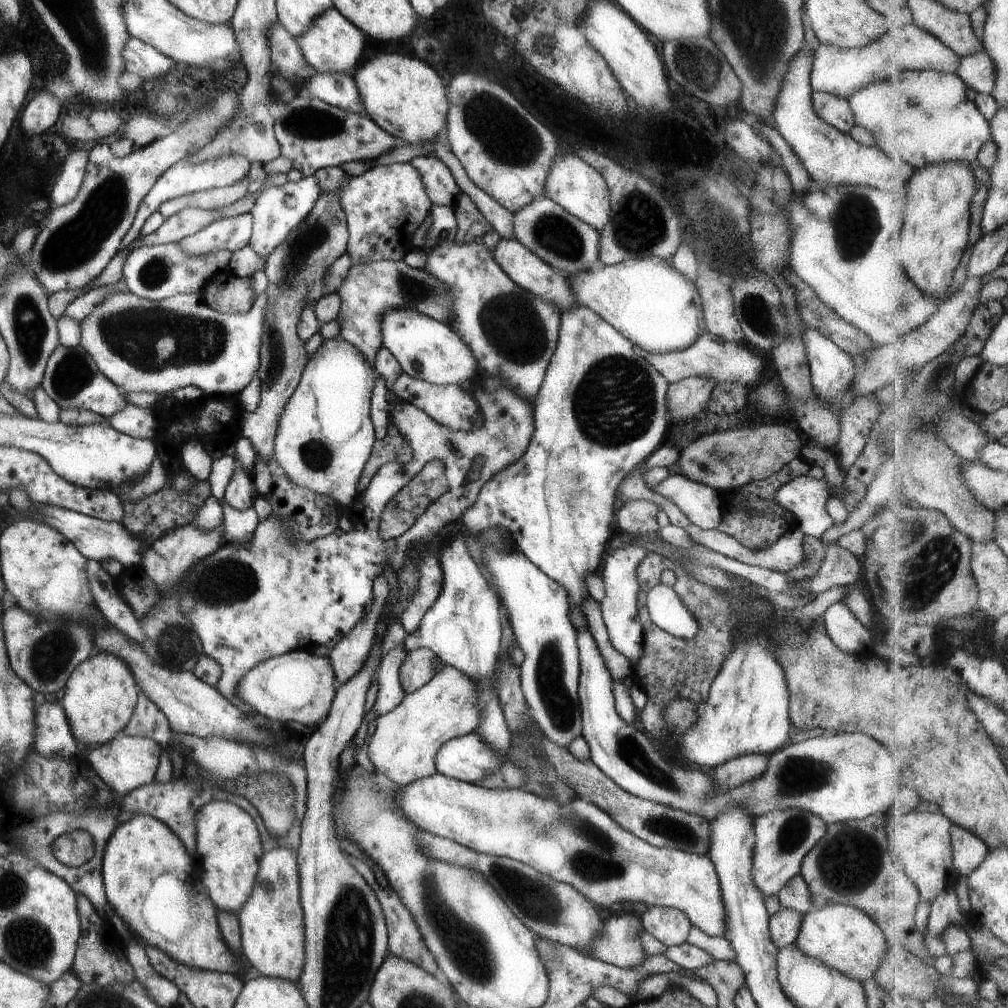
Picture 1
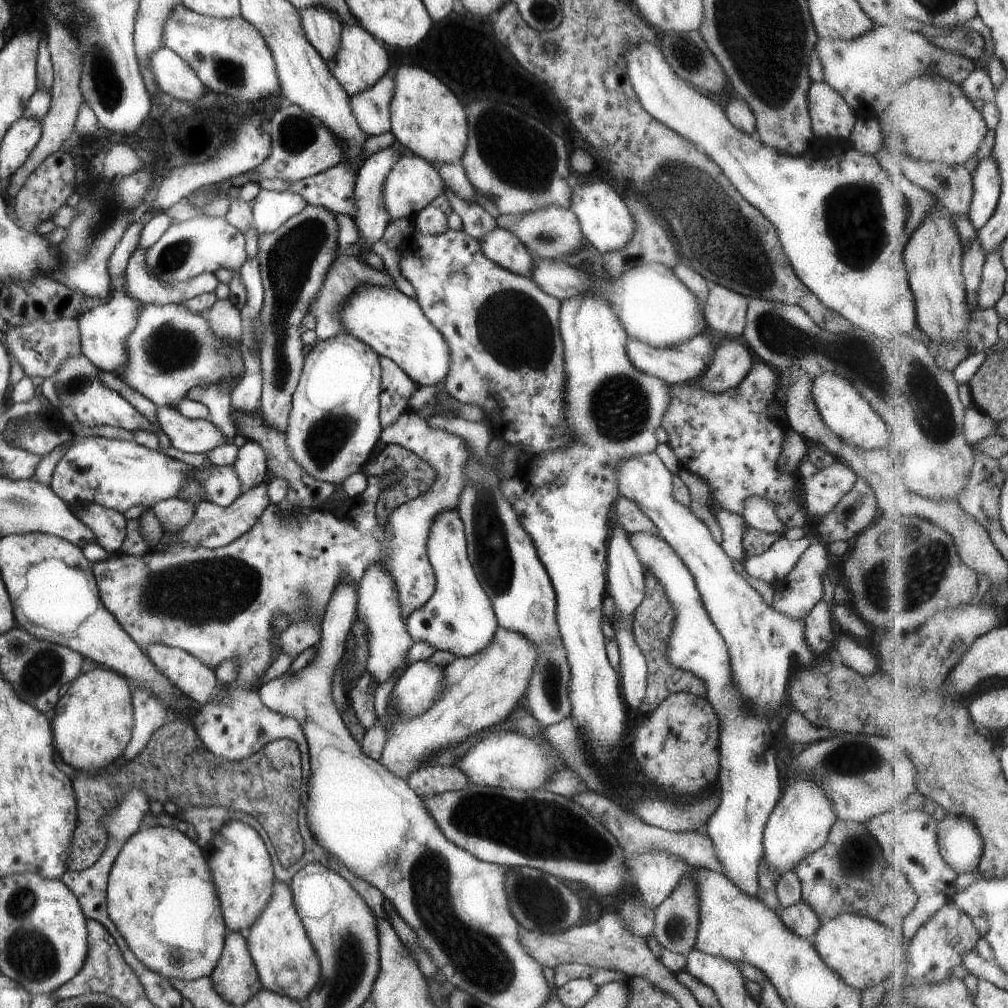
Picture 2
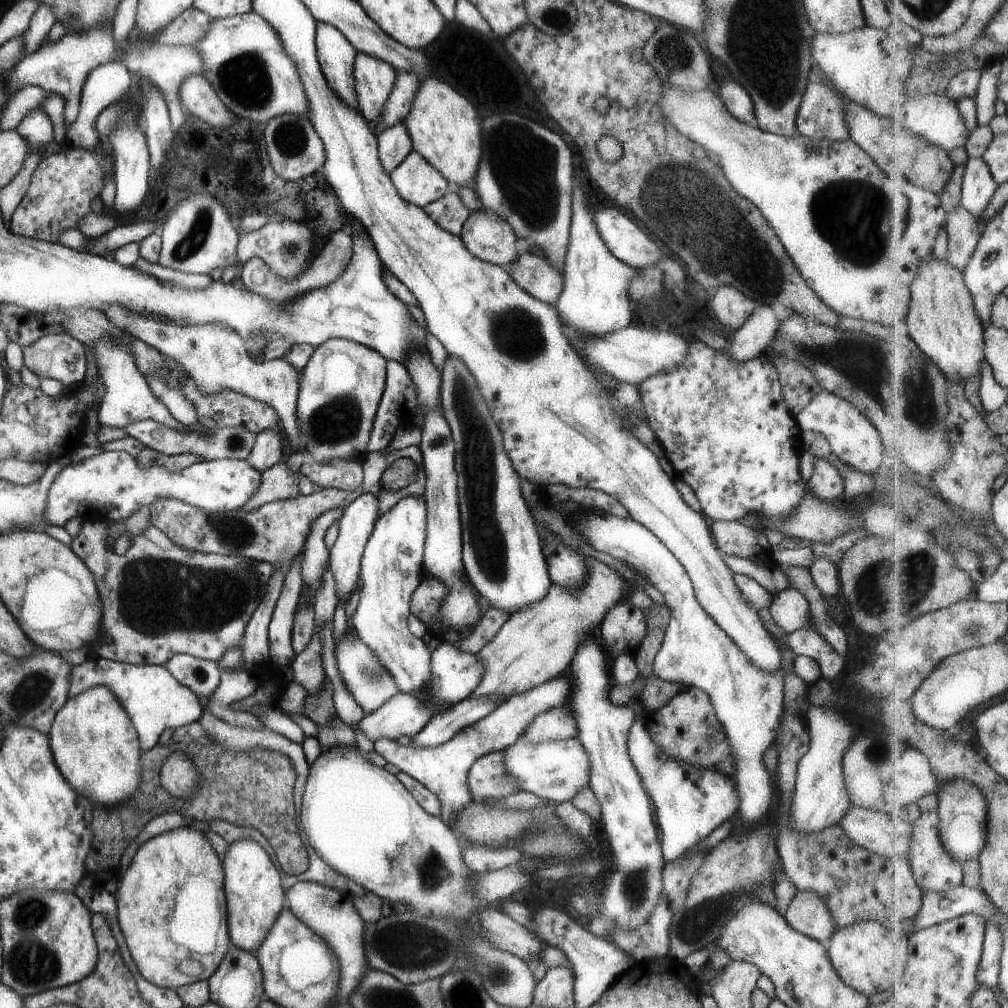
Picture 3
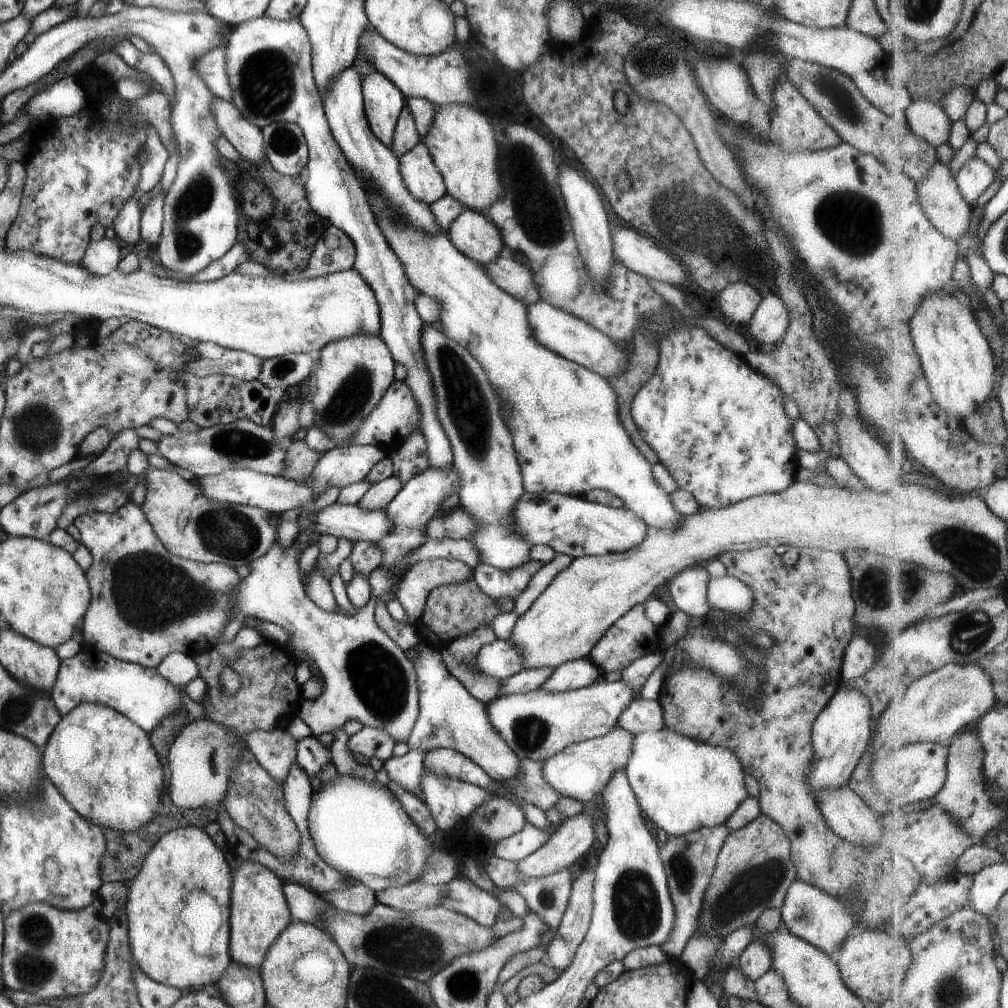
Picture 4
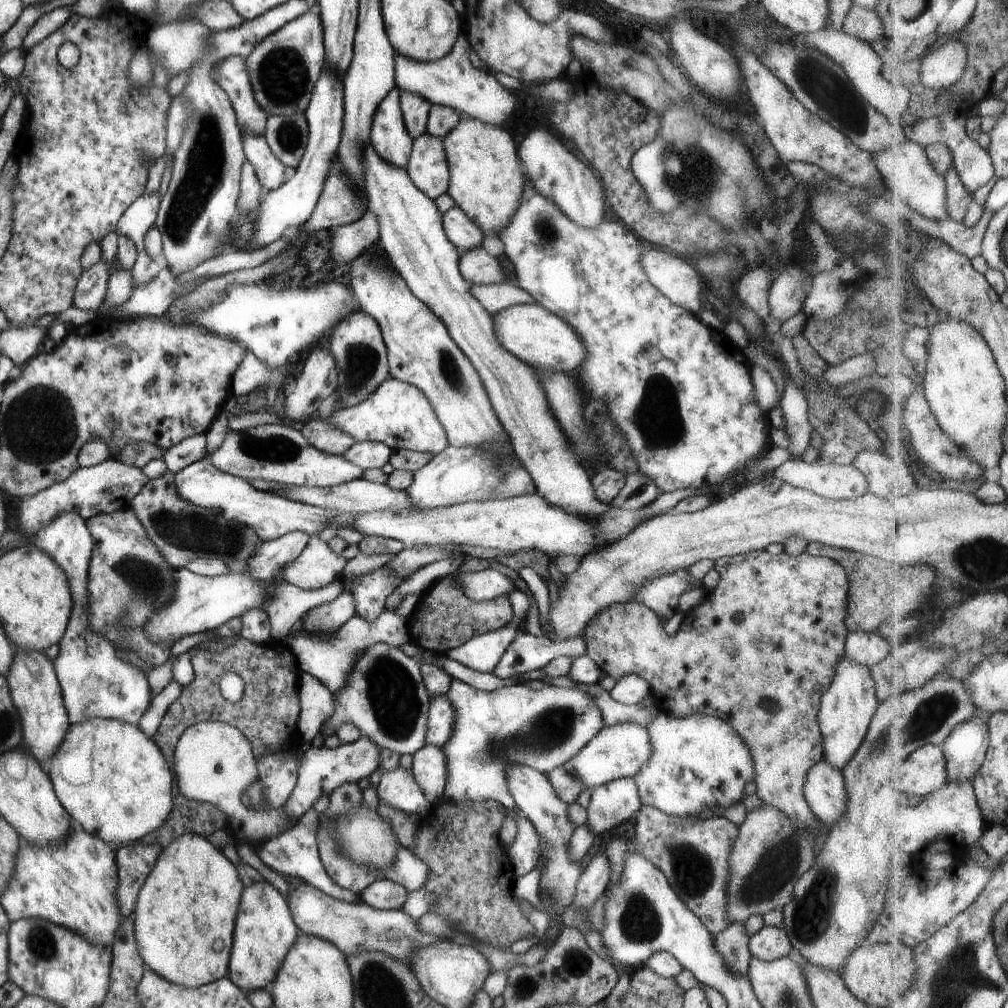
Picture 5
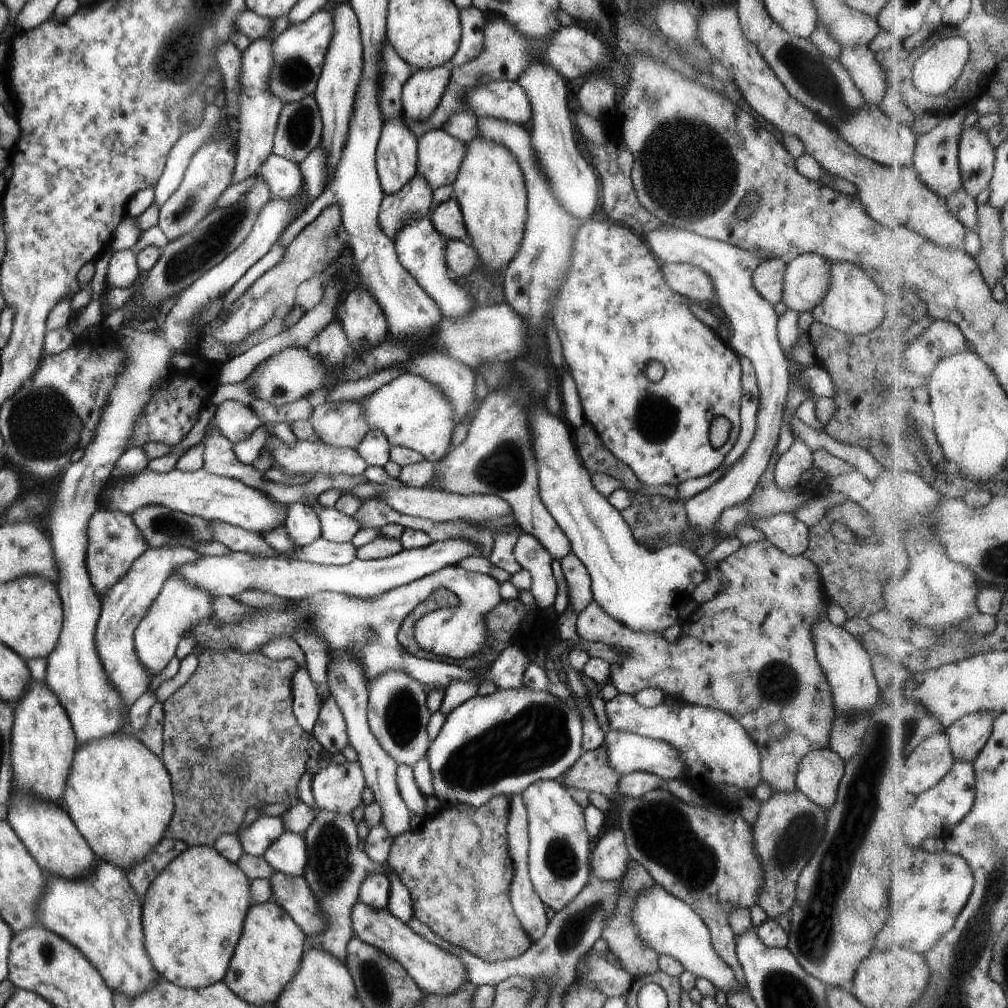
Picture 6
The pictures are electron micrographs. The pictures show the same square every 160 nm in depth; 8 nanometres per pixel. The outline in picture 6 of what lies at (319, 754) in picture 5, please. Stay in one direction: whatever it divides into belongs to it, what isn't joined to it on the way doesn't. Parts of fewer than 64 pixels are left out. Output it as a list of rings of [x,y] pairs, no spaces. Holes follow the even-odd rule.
[[[329,762],[310,778],[310,791],[317,811],[351,814],[361,803],[364,774],[360,764]],[[257,817],[237,838],[243,853],[262,856],[264,850],[283,832],[281,817]]]

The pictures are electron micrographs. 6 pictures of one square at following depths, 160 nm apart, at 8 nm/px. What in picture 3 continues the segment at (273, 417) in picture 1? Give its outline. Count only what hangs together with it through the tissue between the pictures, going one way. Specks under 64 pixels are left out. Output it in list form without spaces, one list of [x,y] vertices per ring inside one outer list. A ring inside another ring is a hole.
[[[290,219],[269,221],[257,230],[238,236],[234,263],[223,268],[220,279],[223,283],[231,281],[240,272],[242,264],[251,257],[259,257],[267,264],[271,272],[283,280],[296,277],[296,274],[303,270],[313,258],[311,250],[315,242],[316,232],[313,232],[303,220],[299,222]]]

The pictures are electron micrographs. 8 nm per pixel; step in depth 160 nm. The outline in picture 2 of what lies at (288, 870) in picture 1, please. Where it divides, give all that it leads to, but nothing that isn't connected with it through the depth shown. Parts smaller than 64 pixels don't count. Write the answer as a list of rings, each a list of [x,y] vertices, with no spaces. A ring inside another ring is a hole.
[[[273,878],[271,898],[269,898],[267,906],[263,908],[259,918],[249,926],[244,935],[249,956],[253,966],[255,966],[262,988],[302,1002],[305,996],[311,992],[311,988],[317,984],[317,980],[319,980],[319,964],[317,958],[315,958],[315,952],[313,952],[313,948],[311,948],[309,940],[307,940],[300,919],[295,913],[289,884],[283,884],[283,882]],[[286,966],[291,968],[291,972],[297,978],[291,978],[289,986],[278,986],[275,978],[277,978],[279,971]]]

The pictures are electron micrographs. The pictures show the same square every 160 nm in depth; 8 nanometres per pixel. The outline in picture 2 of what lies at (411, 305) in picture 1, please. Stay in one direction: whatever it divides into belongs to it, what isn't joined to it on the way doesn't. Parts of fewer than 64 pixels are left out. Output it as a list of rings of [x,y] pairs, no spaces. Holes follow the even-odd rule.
[[[338,252],[335,256],[335,260],[331,262],[329,270],[325,272],[325,278],[323,278],[323,284],[321,284],[321,290],[317,294],[317,298],[313,298],[313,302],[309,304],[308,314],[315,316],[316,326],[314,328],[315,335],[319,340],[331,338],[335,334],[347,334],[343,328],[341,328],[341,322],[337,320],[337,314],[341,310],[341,306],[345,304],[347,298],[351,298],[351,294],[357,290],[357,286],[383,286],[383,288],[395,288],[392,278],[389,276],[387,270],[379,270],[379,268],[371,268],[369,264],[360,262],[353,256],[347,256],[343,252]]]

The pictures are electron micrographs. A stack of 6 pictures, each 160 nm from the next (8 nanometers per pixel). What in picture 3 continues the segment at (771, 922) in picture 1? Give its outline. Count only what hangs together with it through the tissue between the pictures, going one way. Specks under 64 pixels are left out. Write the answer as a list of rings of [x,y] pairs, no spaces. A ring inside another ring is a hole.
[[[797,891],[781,915],[793,930],[820,943],[826,944],[837,930],[826,904],[813,891]]]

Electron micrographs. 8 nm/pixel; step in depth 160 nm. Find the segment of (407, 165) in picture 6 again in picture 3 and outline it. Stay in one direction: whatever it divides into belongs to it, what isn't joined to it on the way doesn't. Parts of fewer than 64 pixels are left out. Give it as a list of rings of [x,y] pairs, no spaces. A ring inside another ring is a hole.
[[[356,52],[352,75],[358,112],[370,127],[374,127],[393,88],[395,69],[369,55]]]

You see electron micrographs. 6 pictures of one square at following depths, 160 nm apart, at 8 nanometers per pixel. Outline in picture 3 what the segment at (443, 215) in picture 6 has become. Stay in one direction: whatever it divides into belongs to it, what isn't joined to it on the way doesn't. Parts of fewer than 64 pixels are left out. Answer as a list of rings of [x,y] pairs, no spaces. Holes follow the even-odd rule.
[[[470,211],[463,223],[463,246],[479,260],[507,268],[518,256],[512,228],[493,211]]]

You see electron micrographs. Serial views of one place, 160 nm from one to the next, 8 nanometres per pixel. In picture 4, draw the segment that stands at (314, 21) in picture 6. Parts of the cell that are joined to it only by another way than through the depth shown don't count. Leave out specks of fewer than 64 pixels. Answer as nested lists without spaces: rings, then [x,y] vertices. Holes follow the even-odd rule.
[[[266,16],[257,17],[231,28],[228,34],[225,53],[225,70],[228,76],[229,86],[232,88],[231,103],[235,108],[251,123],[260,129],[266,124],[277,121],[289,121],[295,123],[303,131],[306,145],[308,148],[308,163],[305,166],[304,189],[306,199],[311,210],[325,219],[329,224],[341,229],[354,244],[356,255],[354,256],[353,268],[361,275],[367,287],[373,291],[380,312],[380,325],[378,335],[382,338],[385,346],[392,354],[394,362],[401,363],[406,370],[404,383],[410,388],[411,394],[418,404],[420,412],[420,432],[424,436],[426,444],[426,455],[428,466],[445,468],[452,466],[452,450],[442,429],[441,423],[436,417],[436,398],[430,376],[427,372],[424,361],[422,360],[422,350],[420,345],[420,332],[422,324],[419,319],[413,300],[418,296],[418,292],[411,286],[403,267],[391,250],[389,243],[380,231],[376,223],[376,216],[369,208],[366,201],[366,194],[360,182],[354,177],[354,172],[347,162],[345,155],[341,152],[339,145],[335,142],[331,134],[328,122],[324,115],[322,98],[319,96],[313,75],[311,64],[311,45],[307,38],[307,33],[298,17],[286,21],[278,21],[267,18]]]

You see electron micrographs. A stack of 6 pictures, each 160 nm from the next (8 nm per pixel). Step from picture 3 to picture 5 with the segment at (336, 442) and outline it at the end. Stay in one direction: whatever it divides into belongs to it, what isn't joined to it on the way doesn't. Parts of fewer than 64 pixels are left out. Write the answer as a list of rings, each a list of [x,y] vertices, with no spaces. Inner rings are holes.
[[[361,309],[351,311],[328,334],[328,348],[337,365],[338,401],[342,408],[365,400],[388,377],[386,348],[375,319]]]

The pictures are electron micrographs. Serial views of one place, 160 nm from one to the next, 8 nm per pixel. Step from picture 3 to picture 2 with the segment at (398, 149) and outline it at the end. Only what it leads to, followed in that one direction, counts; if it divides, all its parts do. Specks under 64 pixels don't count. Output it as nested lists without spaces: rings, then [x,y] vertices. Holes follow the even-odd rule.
[[[394,141],[387,148],[381,148],[381,150],[377,150],[377,152],[373,152],[373,154],[367,156],[357,170],[355,188],[353,188],[353,216],[351,216],[351,219],[357,227],[357,234],[359,234],[359,240],[357,240],[356,244],[357,248],[359,248],[357,259],[360,262],[364,262],[363,256],[365,254],[372,252],[371,246],[375,246],[375,242],[383,236],[386,225],[391,222],[389,216],[387,216],[387,212],[385,212],[383,200],[381,200],[381,188],[383,188],[385,174],[391,170],[391,166],[404,153],[404,149]],[[371,284],[357,286],[351,298],[341,306],[337,320],[345,332],[369,346],[375,355],[397,364],[416,386],[435,385],[439,380],[445,380],[449,372],[449,348],[441,332],[431,326],[413,298],[395,288]]]

